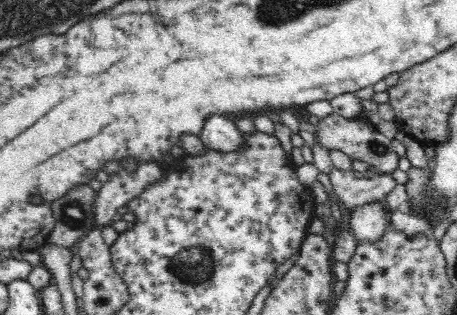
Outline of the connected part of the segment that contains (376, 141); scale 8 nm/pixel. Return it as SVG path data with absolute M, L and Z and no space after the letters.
M331 113L326 118L314 120L318 130L314 133L315 140L330 150L345 152L351 159L366 162L374 170L383 174L392 174L398 168L398 154L392 148L392 140L388 140L384 134L367 120L360 118L347 119L340 113Z

